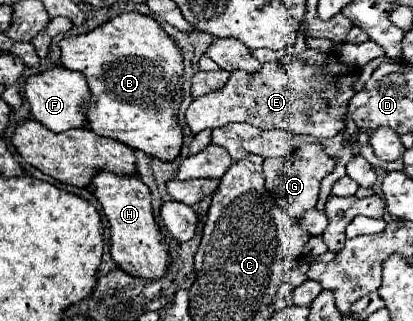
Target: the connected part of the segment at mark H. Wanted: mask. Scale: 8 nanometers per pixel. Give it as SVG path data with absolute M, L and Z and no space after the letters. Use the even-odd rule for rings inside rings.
M96 171L96 175L90 181L90 189L94 197L100 201L110 225L110 253L114 263L122 271L136 277L162 277L168 265L168 245L152 215L150 189L134 175L116 175L110 171Z

